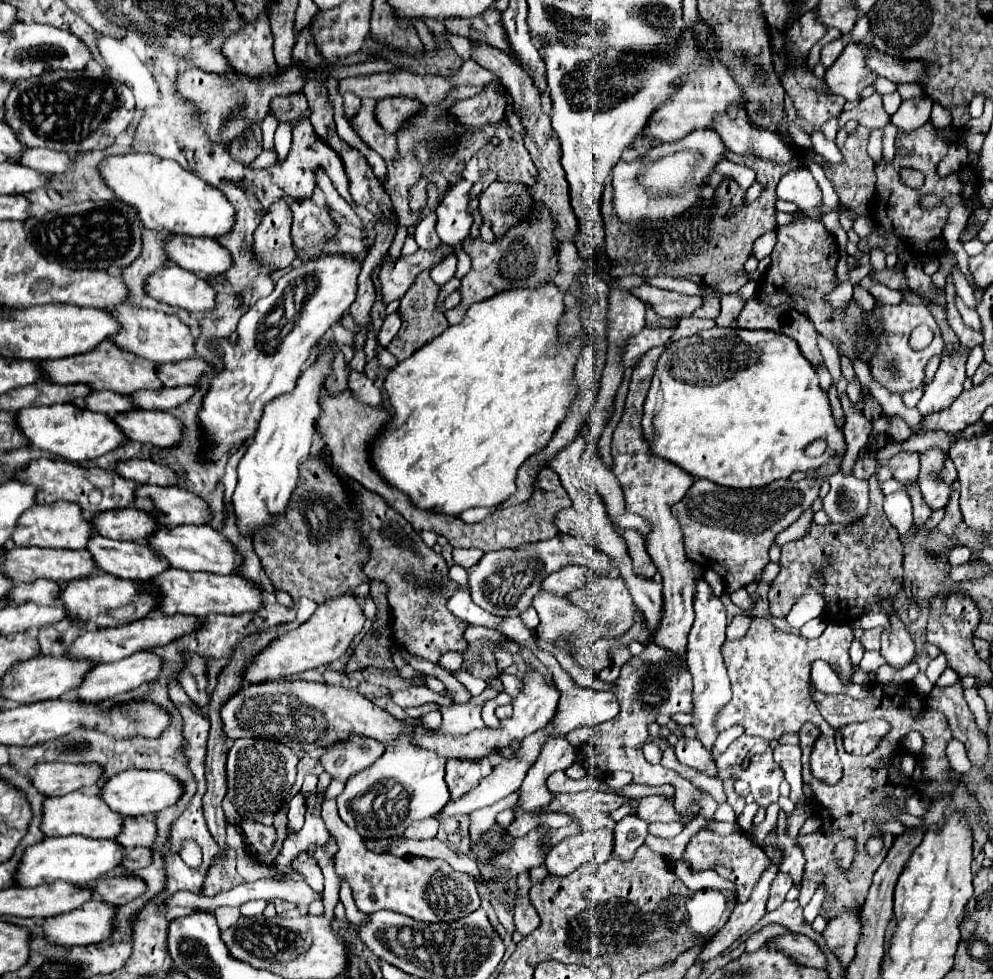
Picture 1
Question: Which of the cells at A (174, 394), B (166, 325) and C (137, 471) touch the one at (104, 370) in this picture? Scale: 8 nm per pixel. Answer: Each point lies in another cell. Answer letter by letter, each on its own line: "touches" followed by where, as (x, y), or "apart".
A: touches (144, 389)
B: touches (134, 353)
C: apart

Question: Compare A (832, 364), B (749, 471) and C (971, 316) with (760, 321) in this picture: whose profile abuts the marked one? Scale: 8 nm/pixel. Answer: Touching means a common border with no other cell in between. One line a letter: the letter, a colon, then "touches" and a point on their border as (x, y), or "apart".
A: touches (819, 348)
B: touches (779, 333)
C: apart

